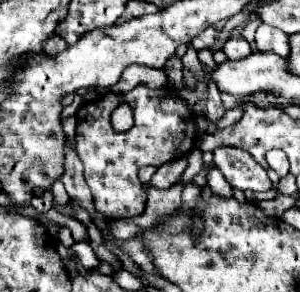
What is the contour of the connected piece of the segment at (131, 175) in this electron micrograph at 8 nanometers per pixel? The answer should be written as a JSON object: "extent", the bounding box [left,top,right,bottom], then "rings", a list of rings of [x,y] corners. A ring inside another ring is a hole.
{"extent":[77,86,195,218],"rings":[[[137,86],[129,94],[105,94],[93,104],[83,104],[77,112],[77,154],[85,166],[85,180],[93,192],[95,210],[109,218],[135,218],[143,214],[147,192],[137,178],[141,166],[163,166],[173,158],[187,156],[193,148],[195,118],[187,104],[171,88],[149,90]],[[119,102],[129,102],[135,124],[129,132],[117,134],[111,128],[111,112]]]}

